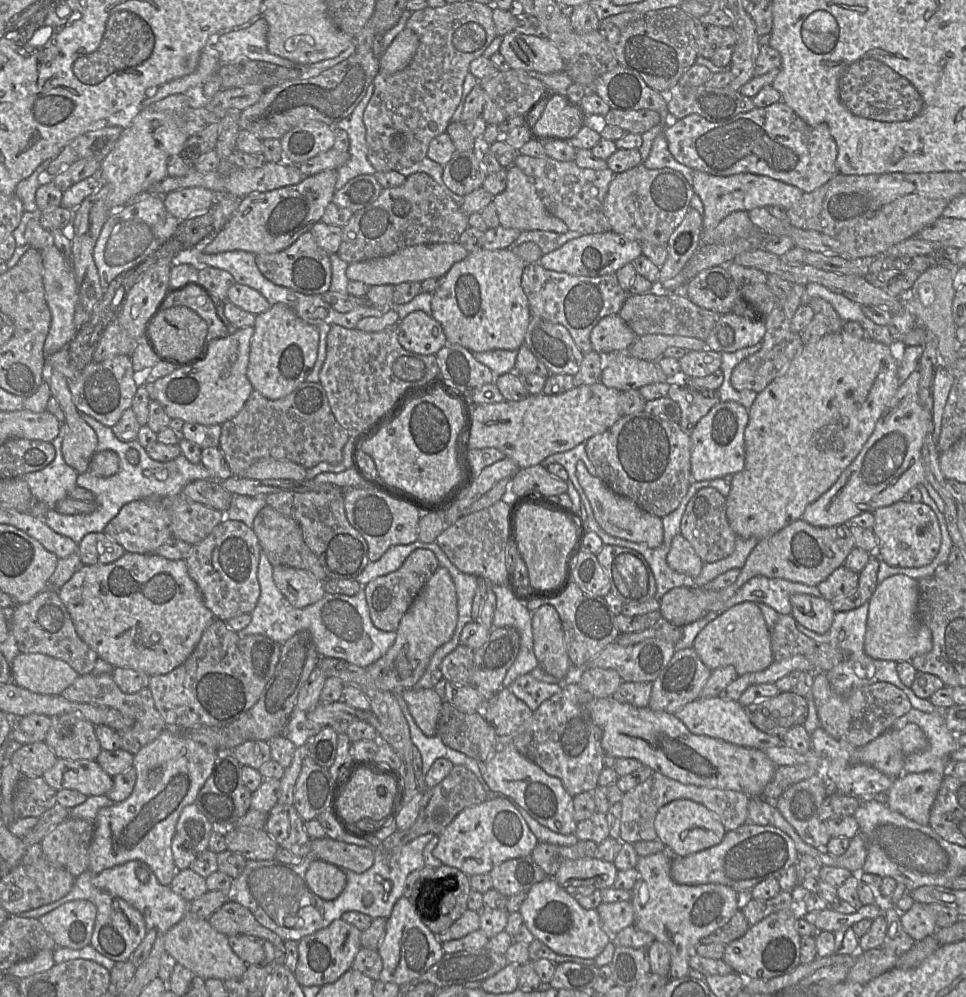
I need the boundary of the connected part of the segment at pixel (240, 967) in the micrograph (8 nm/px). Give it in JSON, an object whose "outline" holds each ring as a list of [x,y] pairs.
{"outline":[[[187,912],[184,917],[164,934],[164,949],[176,963],[189,969],[194,976],[226,981],[239,979],[247,968],[231,949],[228,937],[214,930],[207,919],[200,919]]]}

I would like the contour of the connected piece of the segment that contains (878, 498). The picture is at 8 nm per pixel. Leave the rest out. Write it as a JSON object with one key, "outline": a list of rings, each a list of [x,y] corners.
{"outline":[[[916,369],[899,385],[857,457],[828,491],[806,507],[802,520],[823,528],[838,524],[850,525],[850,519],[863,512],[873,513],[878,508],[901,501],[918,484],[926,487],[939,511],[945,511],[943,499],[925,477],[921,459],[923,440],[930,427],[932,415],[920,403],[919,379],[920,373]]]}

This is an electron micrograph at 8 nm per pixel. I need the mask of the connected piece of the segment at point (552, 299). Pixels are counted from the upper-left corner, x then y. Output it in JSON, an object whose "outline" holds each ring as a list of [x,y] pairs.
{"outline":[[[539,262],[525,266],[521,285],[529,301],[531,316],[538,316],[550,322],[563,325],[570,332],[583,354],[593,351],[590,341],[592,329],[602,318],[619,314],[627,297],[630,295],[628,291],[624,291],[619,285],[616,273],[599,277],[574,276],[564,272],[547,270]]]}

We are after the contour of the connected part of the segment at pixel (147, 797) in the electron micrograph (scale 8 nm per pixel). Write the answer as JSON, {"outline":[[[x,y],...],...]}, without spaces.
{"outline":[[[166,727],[159,736],[135,755],[137,779],[131,795],[120,803],[101,808],[94,821],[88,869],[93,873],[139,860],[150,867],[161,885],[169,886],[175,875],[172,839],[179,816],[196,797],[210,776],[218,751]]]}

